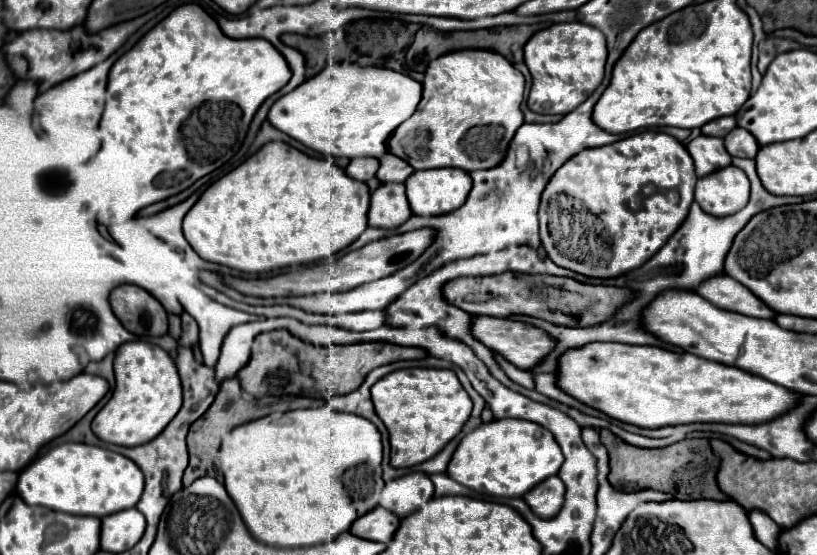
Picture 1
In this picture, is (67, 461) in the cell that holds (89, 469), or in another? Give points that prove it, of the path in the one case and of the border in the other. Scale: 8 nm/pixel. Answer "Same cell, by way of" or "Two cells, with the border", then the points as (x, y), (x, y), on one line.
Same cell, by way of (84, 463)

